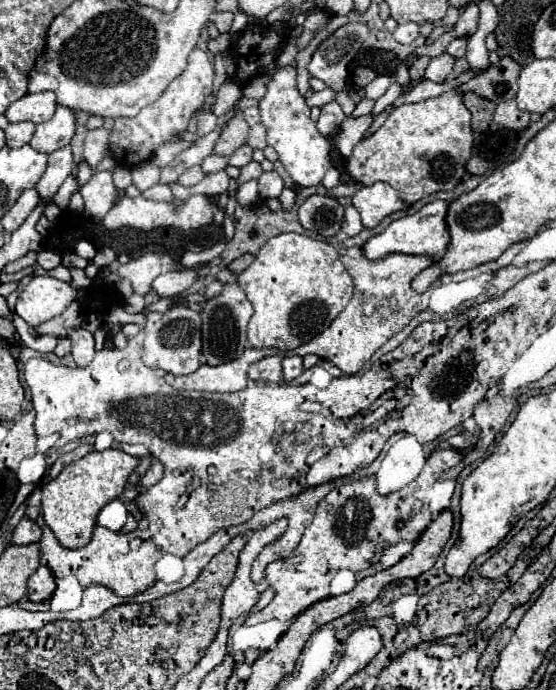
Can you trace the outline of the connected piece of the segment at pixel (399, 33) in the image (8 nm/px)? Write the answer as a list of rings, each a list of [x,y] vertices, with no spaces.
[[[415,22],[399,24],[397,30],[393,32],[393,38],[401,44],[411,44],[413,40],[417,40],[417,36],[419,36],[419,24],[415,24]]]

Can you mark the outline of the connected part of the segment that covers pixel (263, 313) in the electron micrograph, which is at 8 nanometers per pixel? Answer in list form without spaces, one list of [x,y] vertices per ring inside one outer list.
[[[295,232],[267,240],[253,264],[237,276],[237,282],[255,308],[247,330],[247,340],[255,348],[293,350],[313,340],[353,296],[353,280],[341,264],[339,252],[329,242]]]

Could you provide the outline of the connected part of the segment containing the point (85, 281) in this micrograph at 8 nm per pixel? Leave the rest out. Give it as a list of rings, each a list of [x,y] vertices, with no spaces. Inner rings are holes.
[[[71,268],[71,276],[73,276],[71,284],[75,288],[89,288],[93,284],[93,280],[89,280],[81,268]]]

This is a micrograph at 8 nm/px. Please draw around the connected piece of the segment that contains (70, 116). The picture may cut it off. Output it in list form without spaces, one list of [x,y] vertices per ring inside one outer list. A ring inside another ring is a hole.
[[[57,106],[57,112],[51,120],[37,126],[29,146],[37,152],[53,152],[61,146],[67,146],[75,134],[75,112],[65,106]]]

